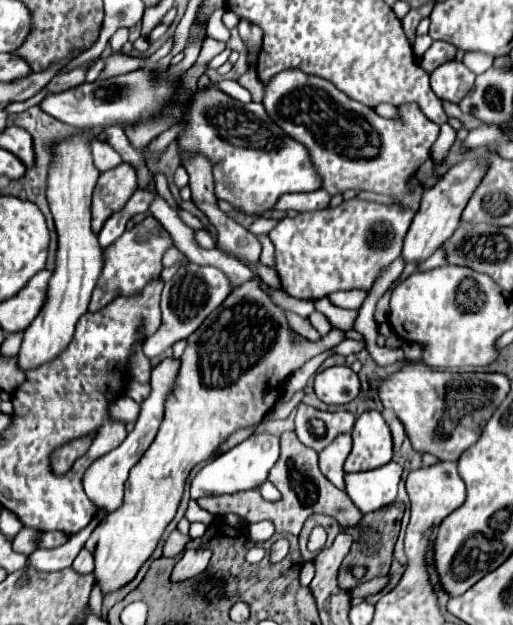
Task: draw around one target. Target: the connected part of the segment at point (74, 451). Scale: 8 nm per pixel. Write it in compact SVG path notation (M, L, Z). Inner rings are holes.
M89 433L89 435L83 435L79 439L73 439L71 443L65 443L65 445L59 445L57 449L53 449L51 453L51 471L55 475L65 475L73 463L87 453L91 441L93 441L95 433Z

